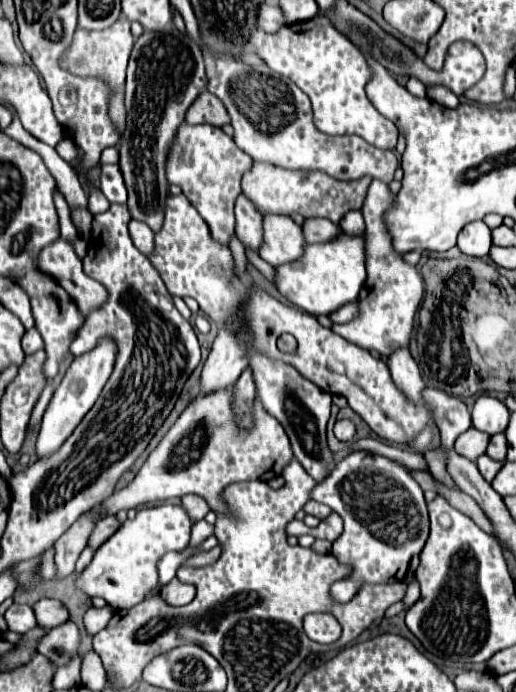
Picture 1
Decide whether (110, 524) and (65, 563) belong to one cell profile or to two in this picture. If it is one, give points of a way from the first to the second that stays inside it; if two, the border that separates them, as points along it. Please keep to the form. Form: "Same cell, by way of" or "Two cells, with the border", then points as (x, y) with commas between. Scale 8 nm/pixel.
Two cells, with the border (87, 546), (89, 536), (92, 534), (93, 528), (95, 528), (95, 524), (99, 520)

